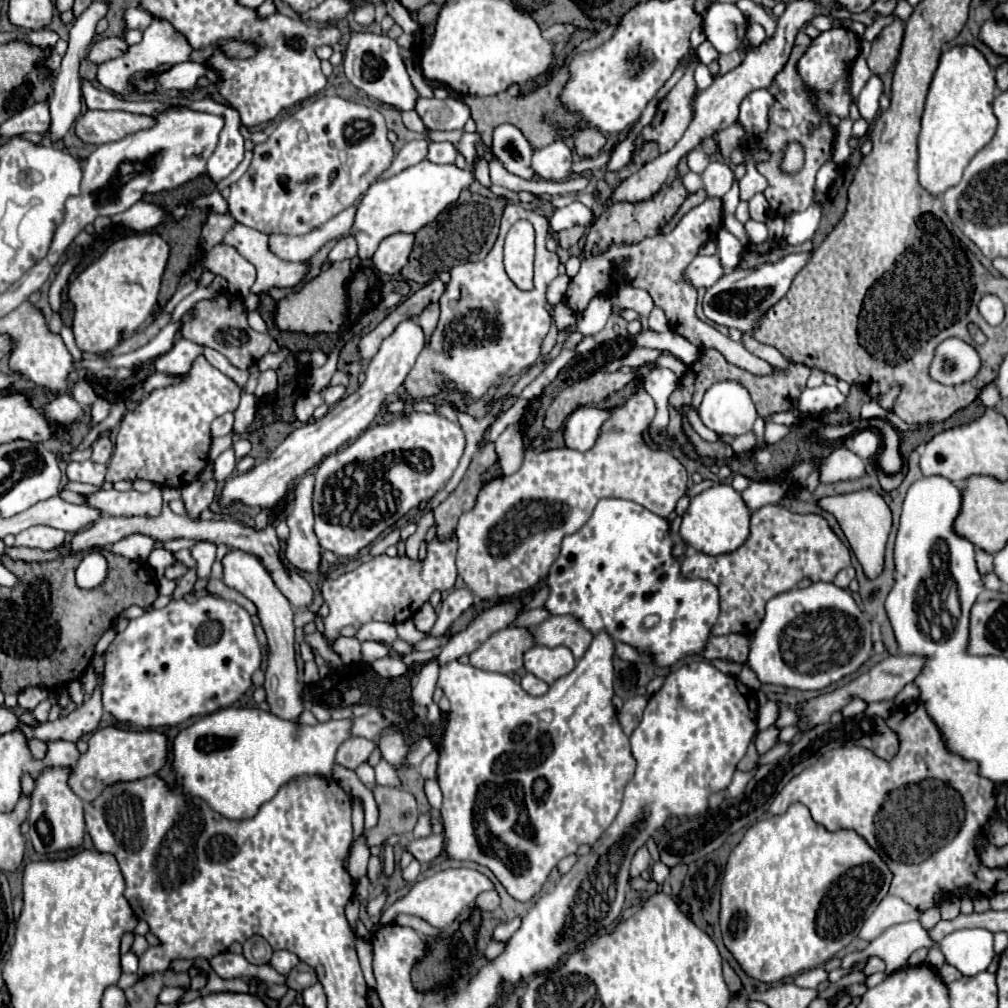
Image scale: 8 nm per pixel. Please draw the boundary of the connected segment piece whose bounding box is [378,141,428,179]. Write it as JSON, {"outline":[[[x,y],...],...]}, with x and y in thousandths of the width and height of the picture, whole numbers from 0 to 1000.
{"outline":[[[407,140],[407,142],[403,142],[399,146],[399,150],[391,156],[389,164],[375,178],[385,178],[387,174],[393,174],[393,172],[401,170],[403,166],[409,166],[409,164],[421,160],[423,146],[425,146],[425,140]]]}

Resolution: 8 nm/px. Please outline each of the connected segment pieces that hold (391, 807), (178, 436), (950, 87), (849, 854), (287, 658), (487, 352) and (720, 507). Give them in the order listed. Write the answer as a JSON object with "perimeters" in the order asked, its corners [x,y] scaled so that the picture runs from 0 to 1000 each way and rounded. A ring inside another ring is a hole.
{"perimeters":[[[[375,779],[371,791],[377,803],[377,814],[371,822],[363,824],[367,840],[381,836],[389,828],[409,826],[415,814],[415,799],[409,787]]],[[[196,354],[179,382],[151,388],[123,412],[115,432],[113,451],[107,457],[105,477],[145,475],[157,483],[173,485],[192,479],[206,459],[210,418],[224,408],[232,408],[236,396],[236,382],[210,364],[202,354]]],[[[954,45],[954,47],[944,47],[938,53],[935,53],[933,64],[923,82],[919,108],[915,114],[915,130],[911,136],[911,180],[923,193],[933,195],[938,188],[950,184],[954,178],[956,166],[986,136],[986,130],[988,130],[988,116],[984,112],[986,94],[988,94],[986,68],[978,63],[972,51],[968,51],[966,47]]],[[[786,797],[778,809],[766,809],[742,820],[736,834],[726,842],[714,878],[716,934],[742,969],[756,975],[772,975],[817,957],[843,938],[853,924],[853,896],[857,916],[879,890],[883,872],[885,866],[879,856],[851,826],[823,826],[804,811],[800,799]]],[[[228,545],[220,555],[220,563],[222,563],[220,576],[226,582],[244,590],[256,602],[256,614],[258,614],[258,618],[264,626],[264,632],[266,632],[268,650],[266,650],[262,684],[264,684],[264,695],[266,695],[268,707],[276,709],[278,713],[288,713],[288,715],[296,717],[298,709],[302,707],[302,697],[298,691],[298,684],[302,684],[302,678],[298,676],[296,662],[294,662],[292,604],[286,598],[286,594],[276,586],[274,578],[270,576],[270,572],[262,564],[262,561],[256,557],[256,553],[244,549],[244,547],[238,547],[238,545]]],[[[506,201],[502,203],[502,209],[498,213],[496,221],[496,231],[494,237],[488,245],[488,249],[482,253],[480,259],[474,261],[458,261],[446,269],[446,281],[442,283],[440,293],[437,295],[437,318],[433,328],[429,330],[427,344],[421,346],[403,374],[403,392],[409,396],[417,394],[431,394],[435,392],[435,386],[440,384],[440,376],[448,376],[452,380],[452,386],[456,390],[464,388],[470,396],[478,394],[490,380],[500,380],[504,374],[516,372],[520,366],[524,366],[528,360],[534,358],[538,338],[546,326],[546,311],[542,309],[542,285],[546,279],[552,277],[554,273],[554,253],[546,251],[542,247],[542,235],[544,235],[544,217],[534,211],[534,209],[524,209],[516,201]],[[514,217],[524,217],[530,223],[532,229],[532,257],[530,257],[530,287],[528,289],[516,289],[502,273],[500,263],[498,263],[498,245],[500,245],[500,235],[508,221]]],[[[708,481],[694,491],[687,493],[683,507],[677,513],[675,533],[690,547],[700,551],[714,551],[732,545],[744,531],[744,505],[740,503],[736,491],[724,481]]]]}

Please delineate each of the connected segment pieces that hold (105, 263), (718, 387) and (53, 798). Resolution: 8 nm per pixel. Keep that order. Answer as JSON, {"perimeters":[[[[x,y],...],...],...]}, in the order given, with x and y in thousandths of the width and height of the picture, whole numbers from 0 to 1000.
{"perimeters":[[[[133,231],[113,239],[99,257],[69,281],[67,293],[75,307],[71,328],[79,348],[107,348],[115,344],[115,338],[129,334],[141,322],[157,301],[167,251],[169,245],[157,231]]],[[[732,378],[708,380],[698,392],[692,412],[702,426],[726,434],[744,428],[752,414],[744,390]]],[[[44,761],[36,771],[36,779],[30,789],[30,824],[26,830],[32,834],[38,846],[73,842],[83,832],[83,795],[73,789],[71,781],[67,779],[69,765],[71,761]]]]}

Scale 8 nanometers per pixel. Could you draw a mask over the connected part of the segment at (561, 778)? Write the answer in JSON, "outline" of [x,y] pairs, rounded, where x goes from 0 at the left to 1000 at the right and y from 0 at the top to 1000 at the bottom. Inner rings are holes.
{"outline":[[[595,626],[589,630],[589,636],[581,650],[571,658],[569,666],[563,668],[562,672],[554,674],[550,680],[546,680],[544,688],[538,691],[528,691],[524,689],[508,672],[496,670],[496,668],[486,668],[486,666],[476,666],[464,658],[456,656],[446,656],[442,660],[437,660],[437,672],[435,672],[435,682],[440,686],[440,689],[446,693],[446,707],[444,707],[444,717],[440,725],[440,733],[437,739],[437,755],[435,755],[435,779],[440,787],[440,797],[438,797],[438,814],[440,814],[440,828],[444,830],[442,844],[446,846],[448,852],[452,854],[470,854],[476,858],[482,858],[492,872],[500,878],[500,882],[514,894],[528,894],[532,886],[538,884],[546,864],[554,858],[556,852],[562,848],[567,848],[573,844],[575,838],[589,838],[597,824],[609,814],[609,809],[615,803],[617,787],[621,777],[629,769],[629,751],[625,745],[625,735],[615,723],[611,703],[607,699],[609,691],[609,634],[601,630],[601,626]],[[538,703],[548,703],[550,713],[548,717],[540,717],[532,711],[534,705]]]}

